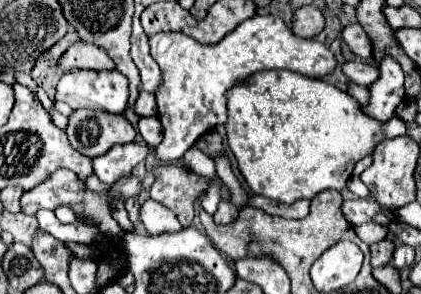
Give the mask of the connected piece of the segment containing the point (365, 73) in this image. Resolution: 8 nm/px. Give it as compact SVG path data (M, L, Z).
M345 61L341 65L341 71L349 81L361 83L361 85L371 85L379 77L377 67L363 63L363 61Z

